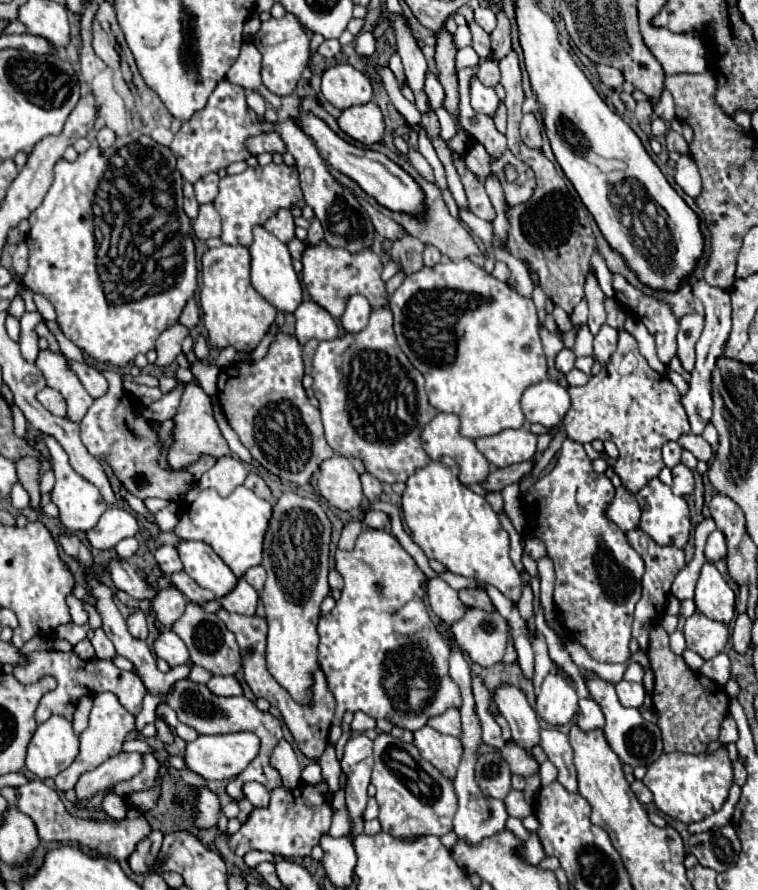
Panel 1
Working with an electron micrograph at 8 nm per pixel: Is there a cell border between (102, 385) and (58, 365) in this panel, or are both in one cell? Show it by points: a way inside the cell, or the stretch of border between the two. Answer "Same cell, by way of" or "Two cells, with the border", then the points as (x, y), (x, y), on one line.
Two cells, with the border (69, 361), (69, 367), (72, 367), (72, 370), (76, 372), (80, 382), (82, 382), (82, 386), (94, 399)

